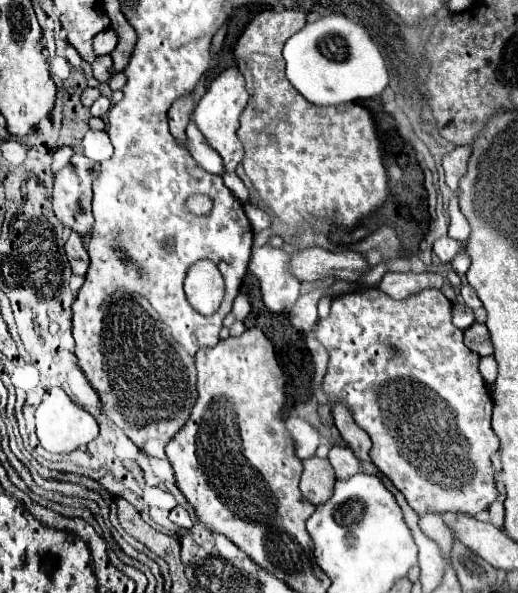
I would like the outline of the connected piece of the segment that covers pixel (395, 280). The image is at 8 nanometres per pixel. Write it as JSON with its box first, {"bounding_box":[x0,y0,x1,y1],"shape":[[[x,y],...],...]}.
{"bounding_box":[378,271,444,299],"shape":[[[388,271],[382,281],[378,283],[378,289],[390,295],[392,299],[404,299],[408,295],[414,295],[426,287],[436,287],[442,289],[444,279],[438,273],[392,273]]]}

